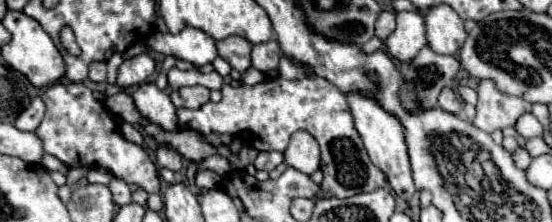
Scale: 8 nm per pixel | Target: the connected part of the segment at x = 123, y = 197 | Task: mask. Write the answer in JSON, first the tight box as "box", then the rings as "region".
{"box":[109,178,131,206],"region":[[[113,178],[113,180],[109,182],[109,190],[111,190],[111,194],[113,194],[113,202],[115,202],[117,206],[131,204],[131,190],[129,190],[129,186],[127,186],[123,180]]]}

